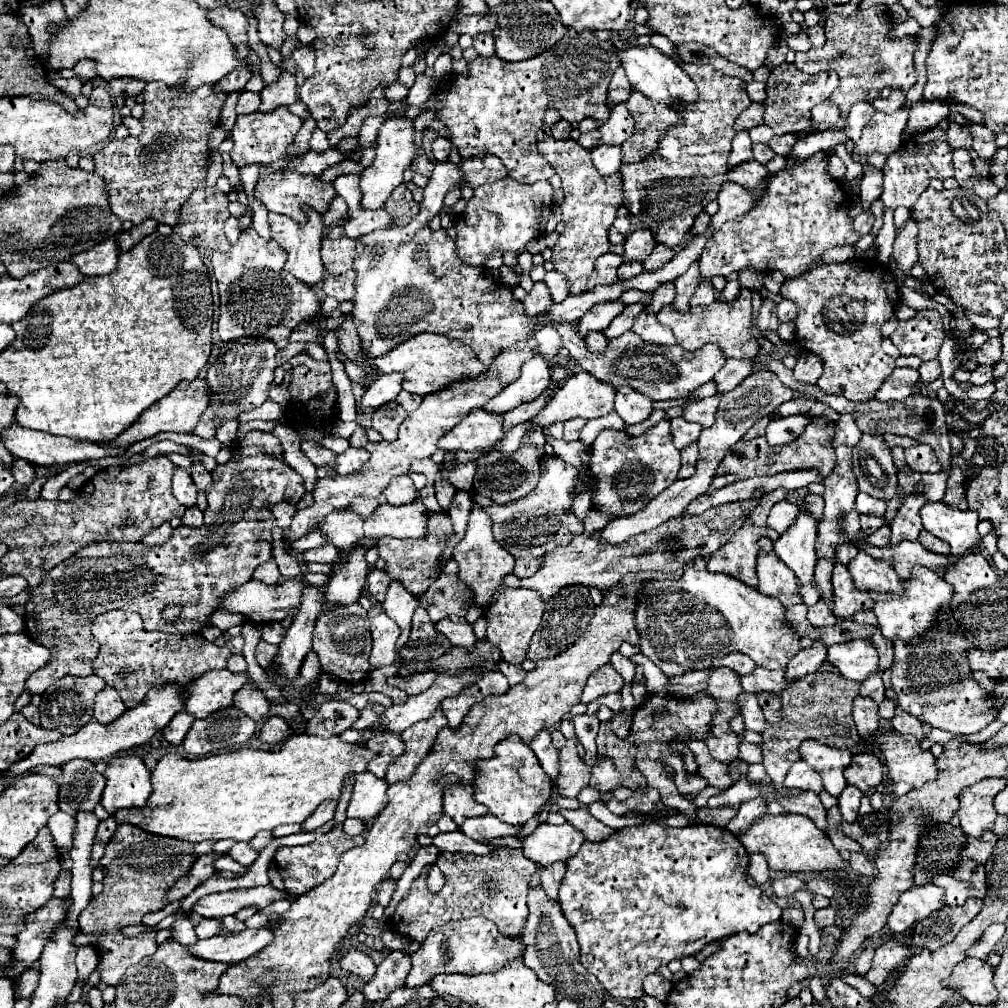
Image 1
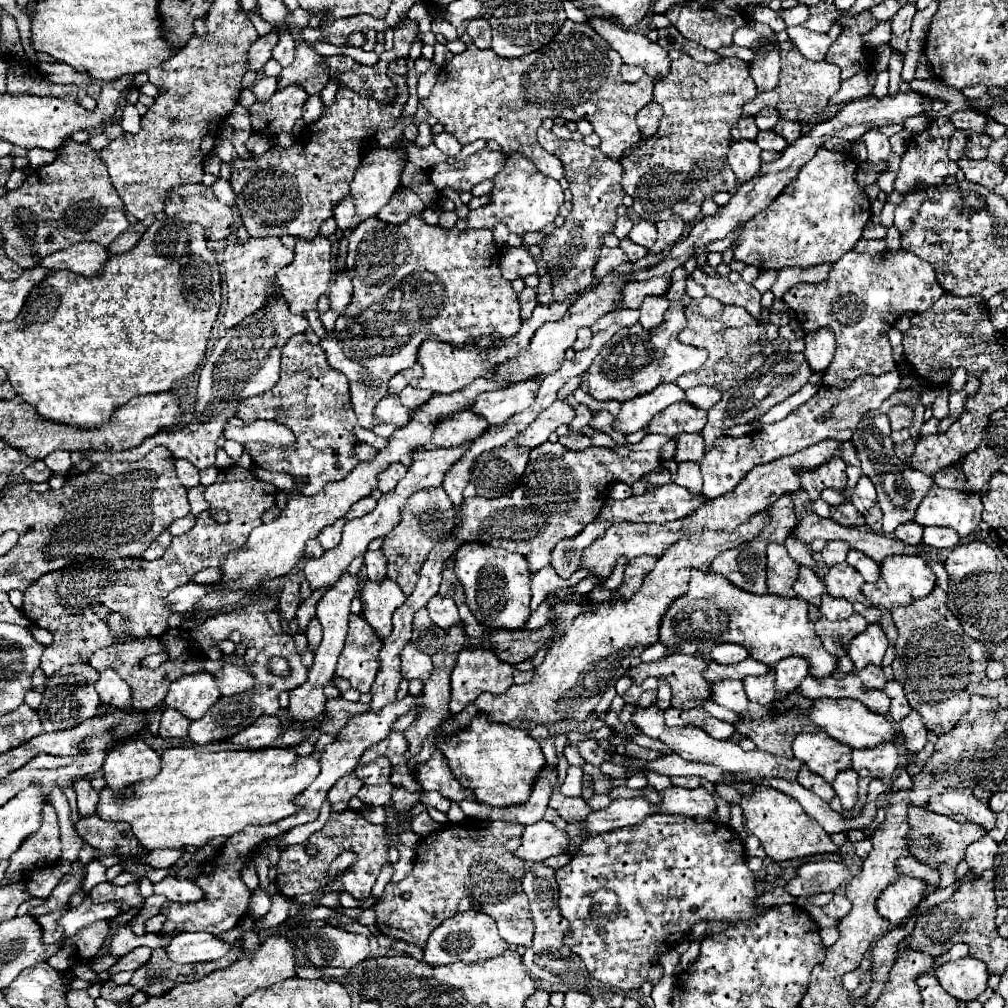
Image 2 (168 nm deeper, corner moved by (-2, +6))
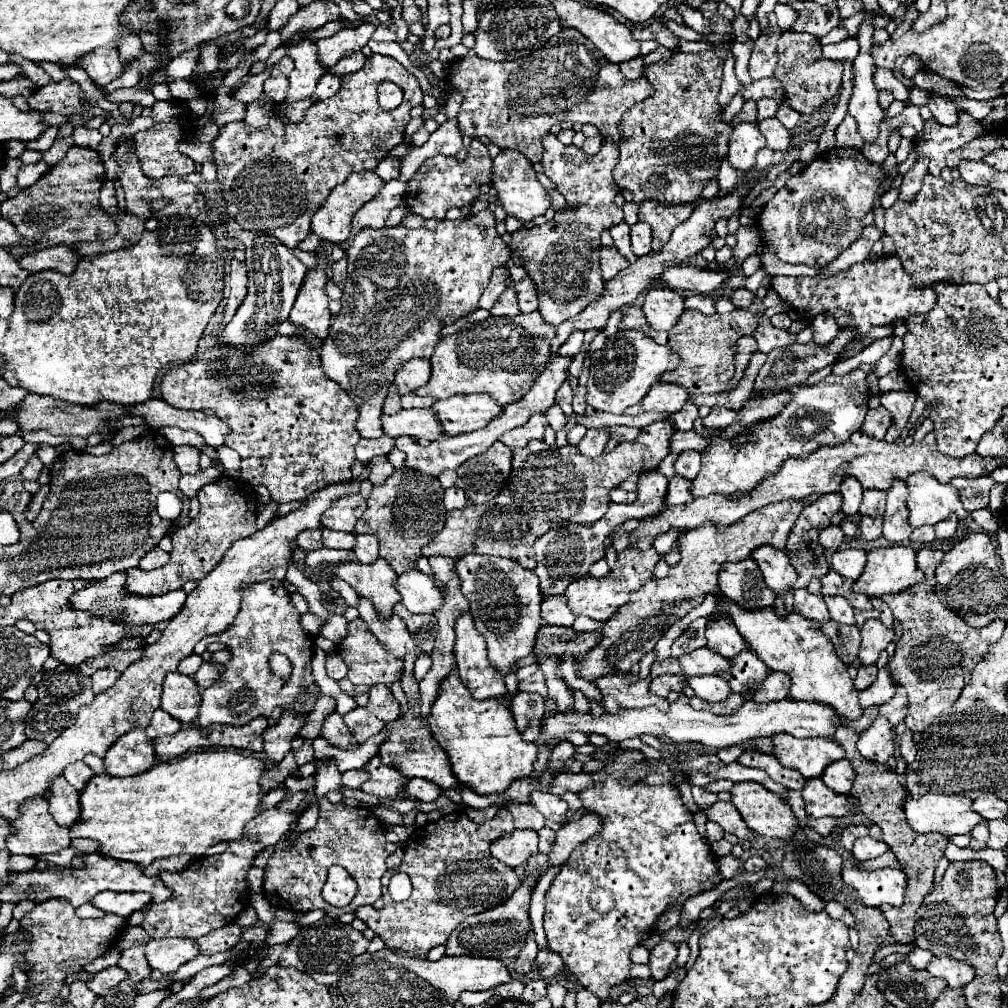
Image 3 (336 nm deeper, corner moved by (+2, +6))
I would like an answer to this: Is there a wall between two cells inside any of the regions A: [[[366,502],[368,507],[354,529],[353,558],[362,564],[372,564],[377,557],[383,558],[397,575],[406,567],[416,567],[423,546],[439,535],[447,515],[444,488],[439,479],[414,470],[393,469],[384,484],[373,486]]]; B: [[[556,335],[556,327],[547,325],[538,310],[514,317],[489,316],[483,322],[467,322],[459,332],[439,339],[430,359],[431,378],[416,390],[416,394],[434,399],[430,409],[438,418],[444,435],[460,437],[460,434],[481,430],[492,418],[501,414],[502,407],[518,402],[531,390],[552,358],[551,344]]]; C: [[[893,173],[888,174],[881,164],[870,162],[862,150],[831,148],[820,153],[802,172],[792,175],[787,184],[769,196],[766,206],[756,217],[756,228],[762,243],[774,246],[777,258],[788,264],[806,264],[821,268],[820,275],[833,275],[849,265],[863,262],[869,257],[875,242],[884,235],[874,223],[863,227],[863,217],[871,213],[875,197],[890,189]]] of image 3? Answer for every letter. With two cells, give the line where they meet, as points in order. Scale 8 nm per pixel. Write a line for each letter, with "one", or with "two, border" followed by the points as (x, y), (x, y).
A: two, border (354, 533), (371, 533), (377, 539), (379, 556)
B: two, border (434, 400), (457, 393), (479, 392), (487, 394), (501, 407)
C: two, border (864, 227), (862, 232), (844, 250), (821, 269)

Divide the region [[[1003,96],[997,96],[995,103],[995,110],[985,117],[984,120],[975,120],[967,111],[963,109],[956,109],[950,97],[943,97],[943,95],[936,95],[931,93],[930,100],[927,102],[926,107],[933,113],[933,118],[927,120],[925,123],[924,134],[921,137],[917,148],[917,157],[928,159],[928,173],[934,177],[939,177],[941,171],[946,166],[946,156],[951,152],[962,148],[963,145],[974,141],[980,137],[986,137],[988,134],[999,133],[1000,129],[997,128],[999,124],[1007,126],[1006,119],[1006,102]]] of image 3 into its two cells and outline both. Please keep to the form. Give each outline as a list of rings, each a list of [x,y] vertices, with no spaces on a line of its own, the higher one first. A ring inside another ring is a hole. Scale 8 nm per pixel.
[[[931,93],[926,107],[933,113],[933,118],[943,126],[954,126],[958,120],[958,109],[954,107],[950,97]]]
[[[997,96],[995,103],[995,110],[985,117],[984,120],[975,120],[971,115],[967,114],[967,111],[963,109],[958,109],[958,120],[954,123],[954,126],[943,126],[939,122],[935,121],[935,118],[927,120],[925,123],[924,134],[921,137],[917,148],[917,157],[928,159],[928,173],[932,174],[934,177],[939,177],[941,171],[946,166],[946,156],[951,152],[962,148],[963,145],[974,141],[974,139],[980,137],[986,137],[988,134],[999,133],[1000,129],[997,128],[999,124],[1007,126],[1006,119],[1006,102],[1003,96]]]

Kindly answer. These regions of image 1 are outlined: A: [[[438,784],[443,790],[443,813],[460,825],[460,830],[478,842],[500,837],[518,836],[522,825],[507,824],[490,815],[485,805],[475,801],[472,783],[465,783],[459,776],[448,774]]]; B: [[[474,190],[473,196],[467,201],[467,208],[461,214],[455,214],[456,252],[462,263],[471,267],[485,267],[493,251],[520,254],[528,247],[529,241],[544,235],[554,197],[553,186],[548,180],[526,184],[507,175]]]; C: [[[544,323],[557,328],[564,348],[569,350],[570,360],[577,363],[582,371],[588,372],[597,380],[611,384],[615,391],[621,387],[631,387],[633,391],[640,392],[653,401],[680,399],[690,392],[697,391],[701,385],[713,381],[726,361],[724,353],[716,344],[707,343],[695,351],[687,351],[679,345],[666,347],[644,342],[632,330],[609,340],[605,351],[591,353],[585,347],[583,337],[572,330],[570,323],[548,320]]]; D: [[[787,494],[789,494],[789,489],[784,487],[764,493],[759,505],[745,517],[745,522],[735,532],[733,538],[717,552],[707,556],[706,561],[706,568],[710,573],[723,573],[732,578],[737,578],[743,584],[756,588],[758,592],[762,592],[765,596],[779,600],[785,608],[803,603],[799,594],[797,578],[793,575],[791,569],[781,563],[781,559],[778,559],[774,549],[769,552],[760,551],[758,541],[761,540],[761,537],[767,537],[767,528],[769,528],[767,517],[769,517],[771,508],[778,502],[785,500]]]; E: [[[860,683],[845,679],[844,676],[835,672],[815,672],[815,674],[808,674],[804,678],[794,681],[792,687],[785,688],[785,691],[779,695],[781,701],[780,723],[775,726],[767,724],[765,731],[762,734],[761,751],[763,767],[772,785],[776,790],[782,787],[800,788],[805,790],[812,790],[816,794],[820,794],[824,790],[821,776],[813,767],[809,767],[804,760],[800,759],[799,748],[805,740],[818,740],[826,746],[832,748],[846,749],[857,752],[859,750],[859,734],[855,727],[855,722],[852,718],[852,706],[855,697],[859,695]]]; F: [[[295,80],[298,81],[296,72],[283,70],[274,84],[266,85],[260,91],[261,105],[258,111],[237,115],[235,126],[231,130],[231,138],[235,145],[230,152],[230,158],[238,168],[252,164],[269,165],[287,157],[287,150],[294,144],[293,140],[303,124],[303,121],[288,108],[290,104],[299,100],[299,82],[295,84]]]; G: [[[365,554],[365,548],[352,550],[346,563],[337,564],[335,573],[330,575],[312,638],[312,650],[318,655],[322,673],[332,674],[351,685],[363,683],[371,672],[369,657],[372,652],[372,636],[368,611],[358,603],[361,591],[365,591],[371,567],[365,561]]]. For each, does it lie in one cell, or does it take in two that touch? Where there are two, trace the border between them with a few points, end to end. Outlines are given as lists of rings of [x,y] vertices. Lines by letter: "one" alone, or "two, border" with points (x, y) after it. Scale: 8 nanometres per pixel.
A: two, border (488, 813), (468, 817), (460, 825)
B: one
C: one
D: two, border (759, 550), (755, 567), (757, 576), (756, 589)
E: two, border (800, 759), (787, 770), (783, 781), (784, 786)
F: two, border (287, 107), (282, 104), (271, 111), (257, 111)
G: two, border (324, 600), (331, 607), (349, 605), (354, 601), (357, 602)

